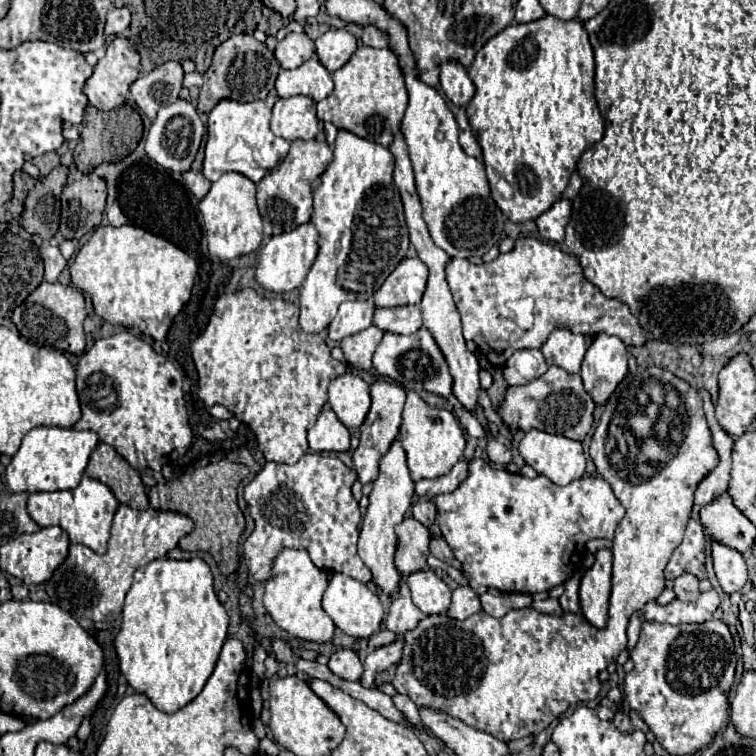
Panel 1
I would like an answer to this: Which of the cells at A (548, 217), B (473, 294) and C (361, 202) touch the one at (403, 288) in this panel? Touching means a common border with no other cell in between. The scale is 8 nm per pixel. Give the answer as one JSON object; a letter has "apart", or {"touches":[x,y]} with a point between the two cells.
{"A":"apart","B":"apart","C":{"touches":[388,276]}}

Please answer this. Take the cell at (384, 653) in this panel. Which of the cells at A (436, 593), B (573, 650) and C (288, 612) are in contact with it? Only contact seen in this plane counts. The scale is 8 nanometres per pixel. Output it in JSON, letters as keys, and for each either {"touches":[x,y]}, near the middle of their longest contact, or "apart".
{"A":"apart","B":{"touches":[401,652]},"C":"apart"}

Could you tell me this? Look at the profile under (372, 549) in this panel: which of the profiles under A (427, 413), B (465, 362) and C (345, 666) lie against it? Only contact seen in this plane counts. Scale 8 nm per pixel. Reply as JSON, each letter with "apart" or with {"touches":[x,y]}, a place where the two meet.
{"A":{"touches":[406,459]},"B":"apart","C":"apart"}

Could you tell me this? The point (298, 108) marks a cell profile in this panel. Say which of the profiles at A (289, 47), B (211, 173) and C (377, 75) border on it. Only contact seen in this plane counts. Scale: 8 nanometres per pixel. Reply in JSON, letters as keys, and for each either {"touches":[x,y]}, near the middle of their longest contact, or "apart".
{"A":"apart","B":{"touches":[273,132]},"C":{"touches":[316,113]}}

